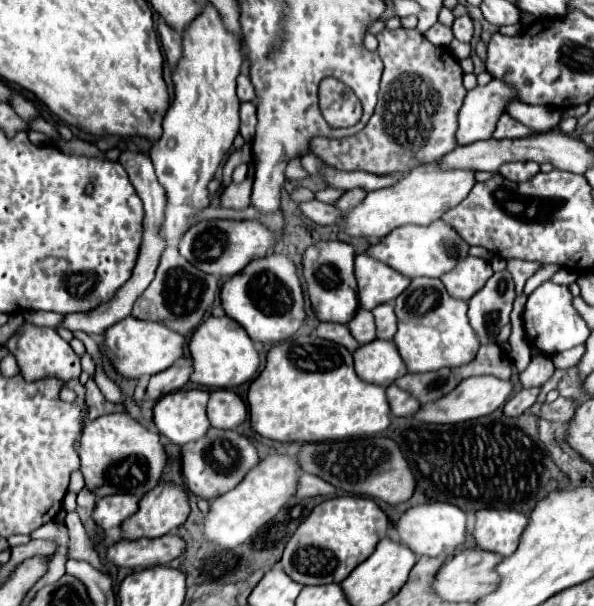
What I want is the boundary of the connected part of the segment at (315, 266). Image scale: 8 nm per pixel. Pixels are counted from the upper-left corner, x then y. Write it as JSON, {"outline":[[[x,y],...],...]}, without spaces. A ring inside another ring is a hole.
{"outline":[[[318,242],[304,252],[304,278],[312,310],[322,322],[348,324],[358,310],[358,284],[354,278],[354,248],[346,242]]]}

